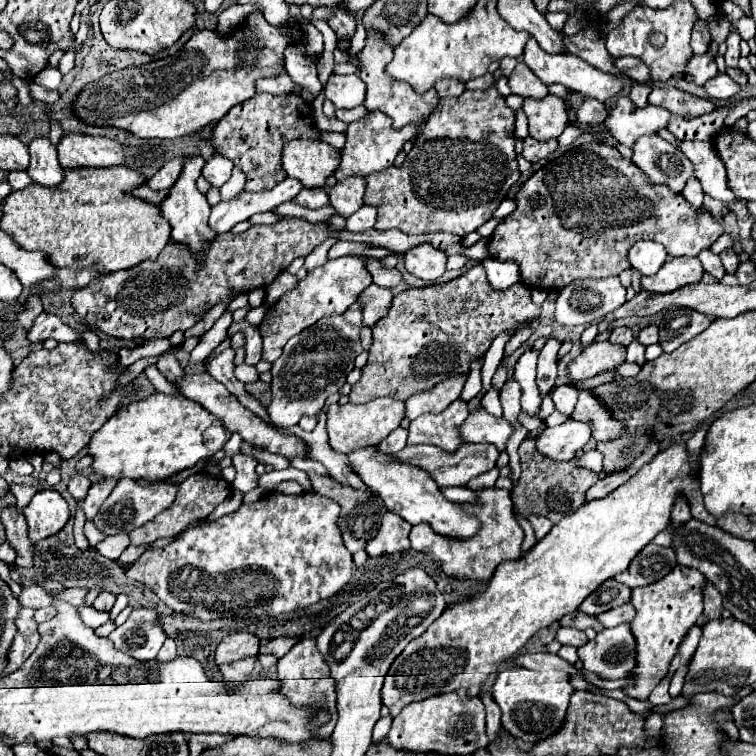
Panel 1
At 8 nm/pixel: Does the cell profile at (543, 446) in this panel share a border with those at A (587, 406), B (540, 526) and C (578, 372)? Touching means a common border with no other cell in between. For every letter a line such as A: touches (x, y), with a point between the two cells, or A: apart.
A: touches (584, 423)
B: apart
C: apart

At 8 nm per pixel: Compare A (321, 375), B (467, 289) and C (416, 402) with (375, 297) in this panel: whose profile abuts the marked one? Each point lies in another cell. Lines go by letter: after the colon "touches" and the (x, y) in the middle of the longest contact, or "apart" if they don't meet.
A: touches (362, 311)
B: touches (387, 313)
C: apart

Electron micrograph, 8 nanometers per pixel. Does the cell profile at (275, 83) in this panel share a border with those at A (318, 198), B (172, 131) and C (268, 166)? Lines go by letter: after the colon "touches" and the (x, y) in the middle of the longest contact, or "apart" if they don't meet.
A: apart
B: touches (265, 76)
C: touches (273, 93)

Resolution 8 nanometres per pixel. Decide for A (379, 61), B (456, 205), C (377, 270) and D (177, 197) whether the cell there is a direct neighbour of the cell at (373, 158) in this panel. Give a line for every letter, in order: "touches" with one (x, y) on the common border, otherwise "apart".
A: touches (392, 119)
B: touches (380, 170)
C: apart
D: apart

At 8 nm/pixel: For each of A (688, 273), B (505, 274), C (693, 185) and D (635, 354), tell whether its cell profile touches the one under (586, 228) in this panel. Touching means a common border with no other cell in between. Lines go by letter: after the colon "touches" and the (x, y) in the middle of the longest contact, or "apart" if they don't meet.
A: touches (683, 255)
B: touches (510, 260)
C: touches (689, 201)
D: apart

